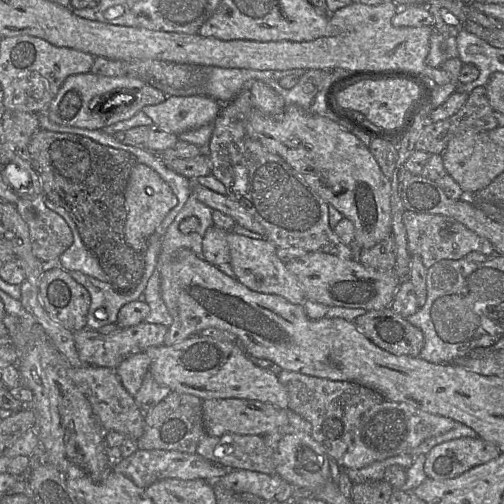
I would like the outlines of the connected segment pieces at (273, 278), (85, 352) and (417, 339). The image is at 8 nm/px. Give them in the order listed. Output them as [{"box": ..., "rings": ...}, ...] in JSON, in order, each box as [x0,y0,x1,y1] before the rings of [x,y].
[{"box":[227,231,305,304],"rings":[[[228,231],[227,241],[230,250],[230,262],[235,278],[252,291],[264,294],[275,294],[286,298],[292,304],[303,304],[305,293],[296,276],[277,256],[277,247],[267,240],[252,239],[233,231]]]},{"box":[73,321,168,369],"rings":[[[143,321],[136,326],[123,328],[110,334],[101,334],[88,327],[73,333],[77,352],[84,366],[116,369],[127,358],[137,353],[145,352],[149,347],[163,345],[168,328],[162,324],[152,324]]]},{"box":[353,307,424,356],"rings":[[[390,307],[369,310],[353,322],[375,345],[390,353],[419,356],[424,346],[421,329]]]}]

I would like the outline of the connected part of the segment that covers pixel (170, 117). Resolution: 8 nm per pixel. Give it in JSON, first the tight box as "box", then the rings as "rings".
{"box":[142,95,223,135],"rings":[[[208,95],[167,96],[156,105],[142,109],[165,131],[179,135],[214,122],[223,104]]]}

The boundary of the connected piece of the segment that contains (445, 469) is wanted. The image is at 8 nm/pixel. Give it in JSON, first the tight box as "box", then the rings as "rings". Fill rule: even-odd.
{"box":[424,437,501,479],"rings":[[[480,437],[457,438],[432,448],[426,455],[424,471],[429,479],[451,479],[496,459],[501,453],[495,444]]]}

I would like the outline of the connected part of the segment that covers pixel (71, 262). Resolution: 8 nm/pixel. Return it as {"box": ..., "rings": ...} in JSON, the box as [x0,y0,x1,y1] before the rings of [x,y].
{"box":[45,197,108,282],"rings":[[[46,197],[45,205],[65,220],[73,236],[72,245],[58,258],[56,264],[68,272],[78,271],[102,282],[108,282],[108,277],[100,267],[97,257],[84,245],[77,226],[69,214]]]}

